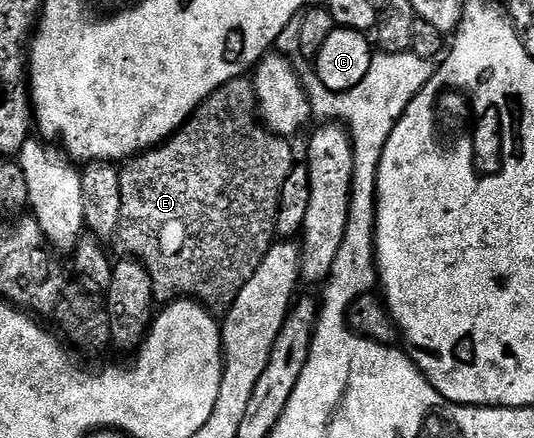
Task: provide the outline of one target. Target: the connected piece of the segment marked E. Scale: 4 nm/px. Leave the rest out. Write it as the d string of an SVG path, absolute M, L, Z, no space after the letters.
M242 77L227 81L227 85L215 89L215 93L211 93L211 97L207 97L197 106L190 119L174 135L169 136L164 143L143 151L140 155L132 156L120 168L123 209L119 209L119 229L116 238L121 239L122 245L129 250L126 252L139 260L151 275L153 298L158 304L168 305L176 303L179 299L191 299L213 313L227 312L231 309L231 305L235 305L243 285L247 285L255 269L263 265L263 257L267 257L267 253L278 238L279 193L283 193L283 181L287 181L287 173L291 173L291 169L295 166L293 147L289 143L292 142L288 138L274 135L263 126L257 109L257 96L253 93L252 78Z

